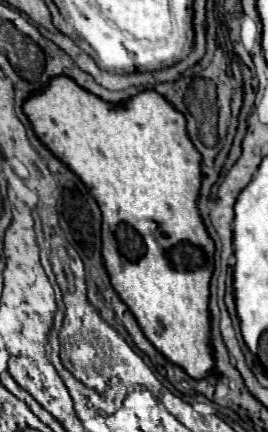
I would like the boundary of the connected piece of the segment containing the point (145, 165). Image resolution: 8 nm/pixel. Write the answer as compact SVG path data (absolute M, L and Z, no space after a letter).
M66 76L54 78L44 92L26 100L24 112L40 142L64 162L96 198L102 210L102 258L106 270L114 290L136 316L146 338L168 360L184 368L188 376L194 380L206 378L214 370L208 336L208 300L216 246L198 210L202 156L188 138L184 114L176 112L176 108L154 90L144 90L122 104L110 104L86 92Z

